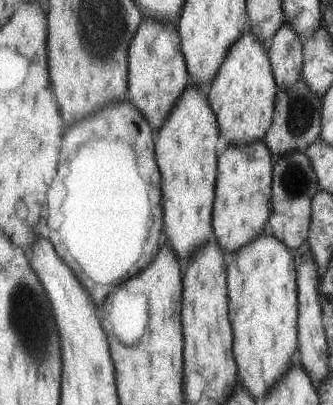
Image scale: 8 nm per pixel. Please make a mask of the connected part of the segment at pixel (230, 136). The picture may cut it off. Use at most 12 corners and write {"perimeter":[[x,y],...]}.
{"perimeter":[[245,26],[205,89],[227,145],[262,141],[277,89]]}

